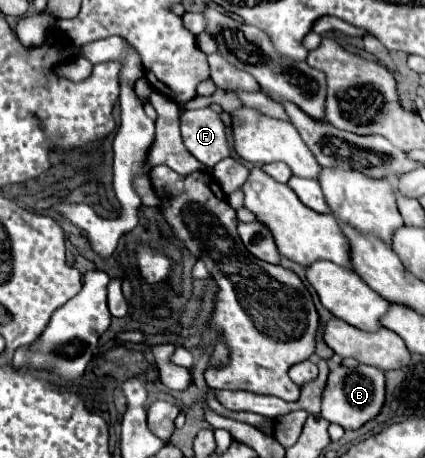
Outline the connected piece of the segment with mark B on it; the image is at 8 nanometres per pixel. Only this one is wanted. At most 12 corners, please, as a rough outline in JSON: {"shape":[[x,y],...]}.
{"shape":[[340,365],[328,375],[322,415],[358,429],[384,403],[384,373]]}

